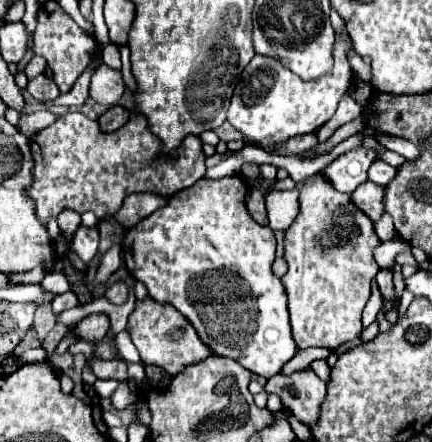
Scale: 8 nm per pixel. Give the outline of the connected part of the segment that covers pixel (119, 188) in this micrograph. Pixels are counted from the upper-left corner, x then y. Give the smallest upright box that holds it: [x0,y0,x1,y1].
[29,113,205,223]

